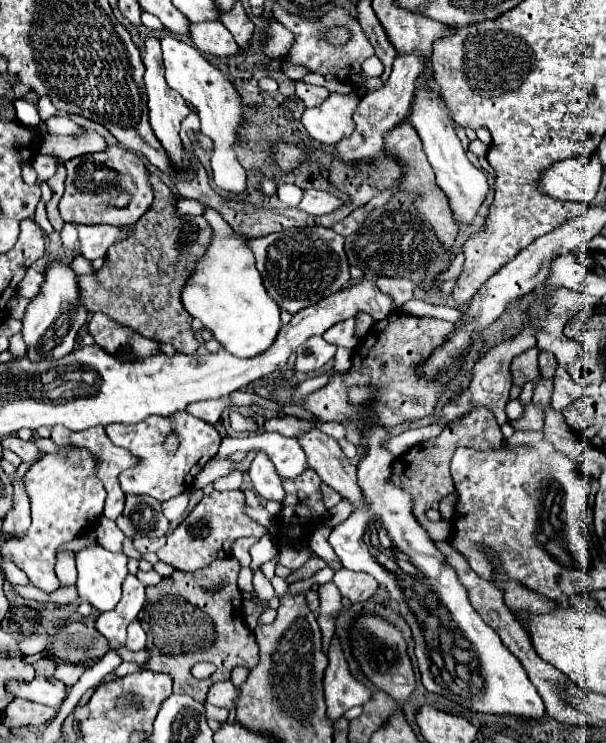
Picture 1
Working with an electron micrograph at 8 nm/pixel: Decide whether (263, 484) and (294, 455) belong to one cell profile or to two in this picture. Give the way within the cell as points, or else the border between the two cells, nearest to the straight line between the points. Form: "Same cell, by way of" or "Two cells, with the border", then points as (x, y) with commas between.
Two cells, with the border (253, 451), (253, 449), (260, 449), (263, 453), (268, 454), (269, 461), (272, 461), (273, 467), (276, 469), (276, 472), (281, 476), (281, 478)

